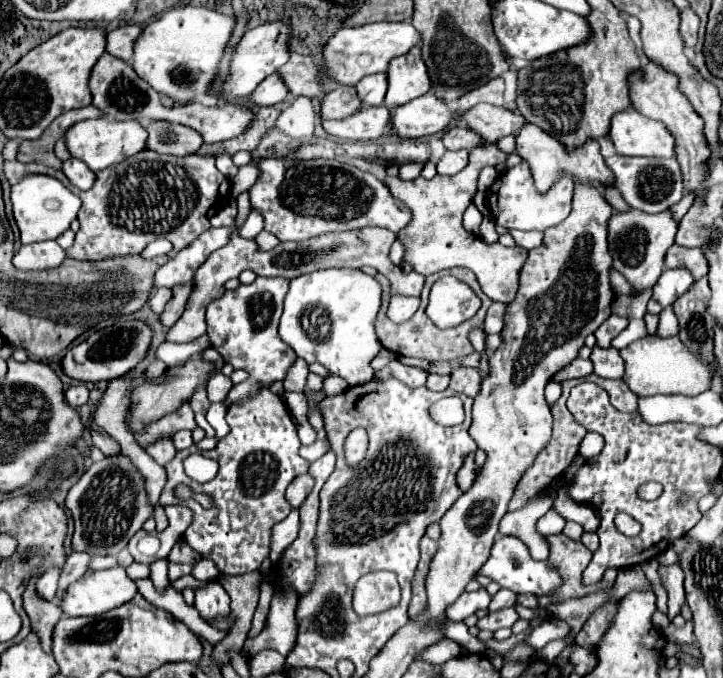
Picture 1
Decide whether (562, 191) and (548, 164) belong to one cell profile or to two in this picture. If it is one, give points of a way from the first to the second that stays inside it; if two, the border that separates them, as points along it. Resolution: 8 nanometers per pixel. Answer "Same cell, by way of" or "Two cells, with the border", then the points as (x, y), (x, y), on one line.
Two cells, with the border (542, 194), (545, 194), (545, 192), (549, 190), (549, 188), (553, 186), (553, 184), (557, 182), (557, 180), (561, 177), (571, 177), (576, 183)

